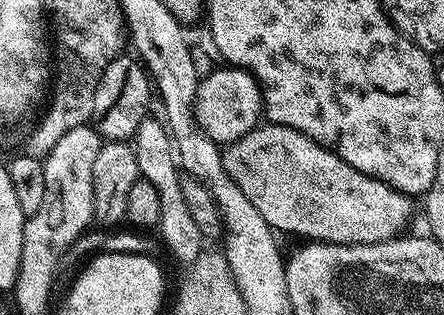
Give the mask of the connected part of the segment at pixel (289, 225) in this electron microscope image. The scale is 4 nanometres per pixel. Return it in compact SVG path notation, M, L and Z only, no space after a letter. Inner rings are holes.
M262 122L228 144L222 150L221 157L223 169L231 180L277 233L294 231L297 235L306 235L306 240L323 243L385 243L398 238L398 192L383 181L359 173L359 169L347 165L347 161L339 158L334 151L295 129Z

